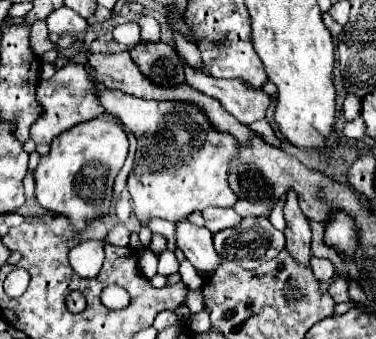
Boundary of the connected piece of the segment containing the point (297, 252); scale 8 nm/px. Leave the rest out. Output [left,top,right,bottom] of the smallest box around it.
[284,192,312,266]

